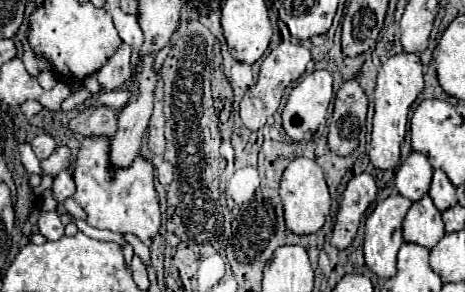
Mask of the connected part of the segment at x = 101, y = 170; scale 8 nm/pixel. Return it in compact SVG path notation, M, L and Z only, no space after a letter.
M81 138L81 150L73 168L77 192L73 200L85 210L87 224L93 228L107 228L117 234L135 234L139 240L149 242L159 226L159 200L153 186L153 166L145 158L137 158L125 170L109 168L109 140L107 138Z

